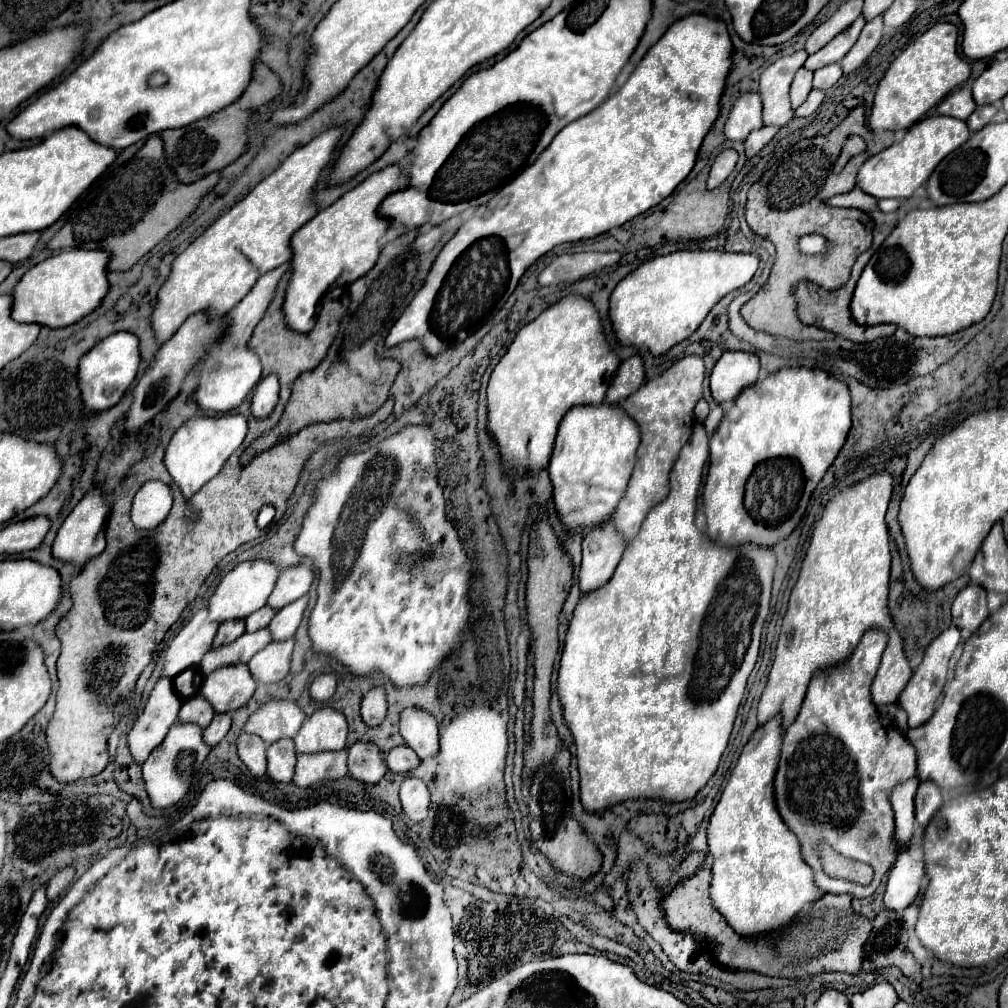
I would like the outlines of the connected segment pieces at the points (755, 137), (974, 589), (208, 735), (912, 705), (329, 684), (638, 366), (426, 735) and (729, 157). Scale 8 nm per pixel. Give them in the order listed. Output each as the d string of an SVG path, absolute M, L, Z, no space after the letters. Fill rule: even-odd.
M762 126L760 130L750 132L750 136L748 136L746 142L744 142L746 158L752 158L754 154L758 154L758 152L774 138L776 132L778 132L778 126Z
M968 584L964 590L960 590L952 604L952 622L958 628L966 628L970 632L976 632L988 614L986 590L976 584Z
M224 712L224 714L216 714L214 720L210 722L210 726L204 730L204 740L210 746L216 746L226 732L230 730L230 720L232 720L232 712Z
M950 626L948 630L944 630L936 640L930 642L930 646L924 652L924 660L922 664L914 670L912 678L908 680L906 688L900 692L898 696L898 706L908 714L908 728L920 726L924 722L928 722L928 718L934 712L934 700L938 698L938 694L942 692L944 684L946 684L946 674L948 674L948 660L952 656L952 652L956 650L960 642L960 630L956 626Z
M332 672L320 674L320 676L312 682L312 686L310 686L310 694L312 694L312 698L314 698L316 702L328 700L328 698L334 694L334 690L336 690L336 676L334 676Z
M636 354L628 360L624 360L620 364L620 368L616 370L616 376L612 378L612 384L608 386L606 392L606 402L610 406L620 404L622 400L626 400L632 392L636 392L636 388L640 388L644 382L644 370L642 370L642 358Z
M420 706L400 712L400 736L422 760L438 752L438 722Z
M724 148L712 164L712 170L710 170L710 176L708 176L708 188L712 190L712 188L720 186L730 176L736 162L738 162L738 152L734 148Z

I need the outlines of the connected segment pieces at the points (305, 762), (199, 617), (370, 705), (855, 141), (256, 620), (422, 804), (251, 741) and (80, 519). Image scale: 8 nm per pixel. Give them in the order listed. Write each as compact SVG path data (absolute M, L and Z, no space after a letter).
M346 750L340 752L314 752L314 754L296 754L294 784L308 788L314 782L342 778L346 776Z
M208 608L198 610L190 618L190 622L178 632L178 636L170 642L166 650L166 666L162 676L174 678L182 670L198 666L204 652L212 646L218 626L220 622L216 624L208 620Z
M374 686L364 694L362 704L360 704L360 714L368 726L376 726L384 720L384 716L386 716L386 690L384 690L384 686Z
M850 136L850 138L844 142L840 154L860 154L864 148L866 148L866 144L864 144L864 140L862 140L860 136Z
M264 606L264 608L256 610L252 616L246 618L246 632L254 632L254 630L258 630L258 628L268 626L270 620L274 618L274 614L276 614L276 610L272 610L270 606Z
M406 776L400 784L400 802L406 816L414 822L428 816L428 788L420 778Z
M242 732L238 736L238 756L254 776L266 774L266 744L256 734Z
M92 490L88 492L80 504L70 512L68 520L64 520L62 528L56 534L56 540L52 544L52 556L60 562L68 562L70 566L76 568L76 572L80 572L84 568L86 562L90 562L92 558L96 558L106 542L104 542L104 524L106 524L106 516L110 512L108 502L102 498L100 490Z

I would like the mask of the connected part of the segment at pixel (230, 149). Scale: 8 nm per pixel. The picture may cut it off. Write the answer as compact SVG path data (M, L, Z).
M262 62L254 64L252 80L248 88L242 92L238 100L222 108L220 112L214 112L208 118L202 118L198 122L192 122L190 126L178 128L178 130L164 130L158 136L164 140L164 156L170 166L170 170L176 174L176 178L184 184L196 182L198 178L222 170L230 162L234 162L246 148L246 122L250 118L250 112L266 102L270 102L274 96L278 96L282 84L280 78Z

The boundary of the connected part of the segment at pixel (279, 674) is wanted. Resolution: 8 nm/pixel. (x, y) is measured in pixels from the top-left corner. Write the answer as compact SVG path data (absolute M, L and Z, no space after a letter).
M294 638L280 640L280 642L272 640L266 648L256 652L248 662L252 676L264 684L282 680L290 672L292 650L294 650Z

